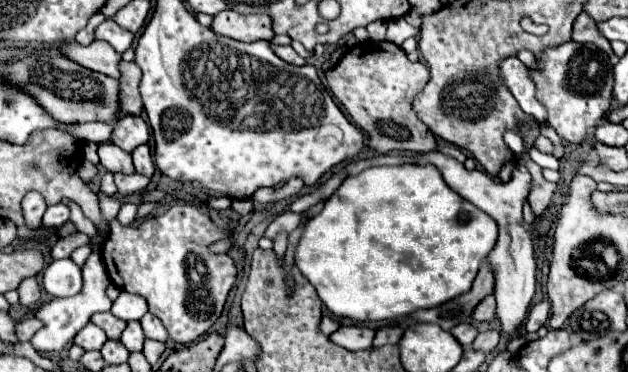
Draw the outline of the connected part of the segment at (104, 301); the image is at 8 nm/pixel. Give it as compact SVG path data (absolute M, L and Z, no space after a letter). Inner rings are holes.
M91 252L91 256L85 260L81 270L83 270L83 288L81 288L79 294L75 294L71 298L53 298L51 302L43 304L37 310L35 316L41 322L45 322L45 326L39 332L35 332L35 336L31 340L31 344L35 346L37 352L59 352L59 350L63 350L67 344L73 342L73 336L89 322L93 312L111 310L111 300L105 294L105 290L111 284L111 280L107 276L107 268L105 268L105 264L101 260L101 254L99 252Z

